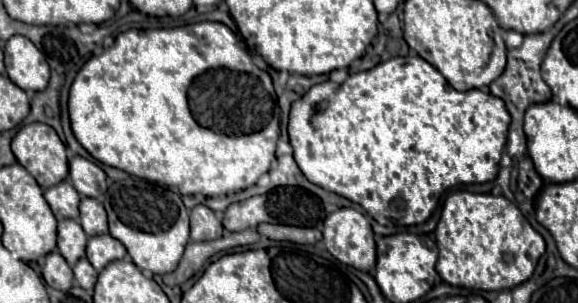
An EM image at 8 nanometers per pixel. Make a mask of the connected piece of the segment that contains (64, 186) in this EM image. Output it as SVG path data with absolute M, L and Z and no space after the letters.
M68 180L44 190L44 198L56 216L78 220L80 194L74 190L74 186Z

